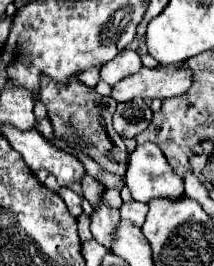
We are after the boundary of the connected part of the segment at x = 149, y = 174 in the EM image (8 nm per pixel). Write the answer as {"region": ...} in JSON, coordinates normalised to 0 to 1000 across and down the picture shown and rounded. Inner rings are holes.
{"region":[[[650,541],[603,586],[584,692],[621,752],[696,759],[715,744],[836,744],[855,729],[855,669],[790,632],[780,594],[734,541]]]}

